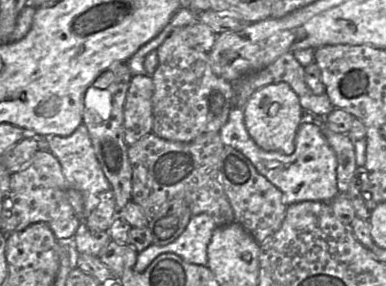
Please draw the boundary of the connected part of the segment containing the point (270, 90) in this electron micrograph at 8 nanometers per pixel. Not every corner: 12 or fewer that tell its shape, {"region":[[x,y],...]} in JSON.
{"region":[[287,83],[258,89],[243,110],[261,149],[285,155],[306,112]]}

